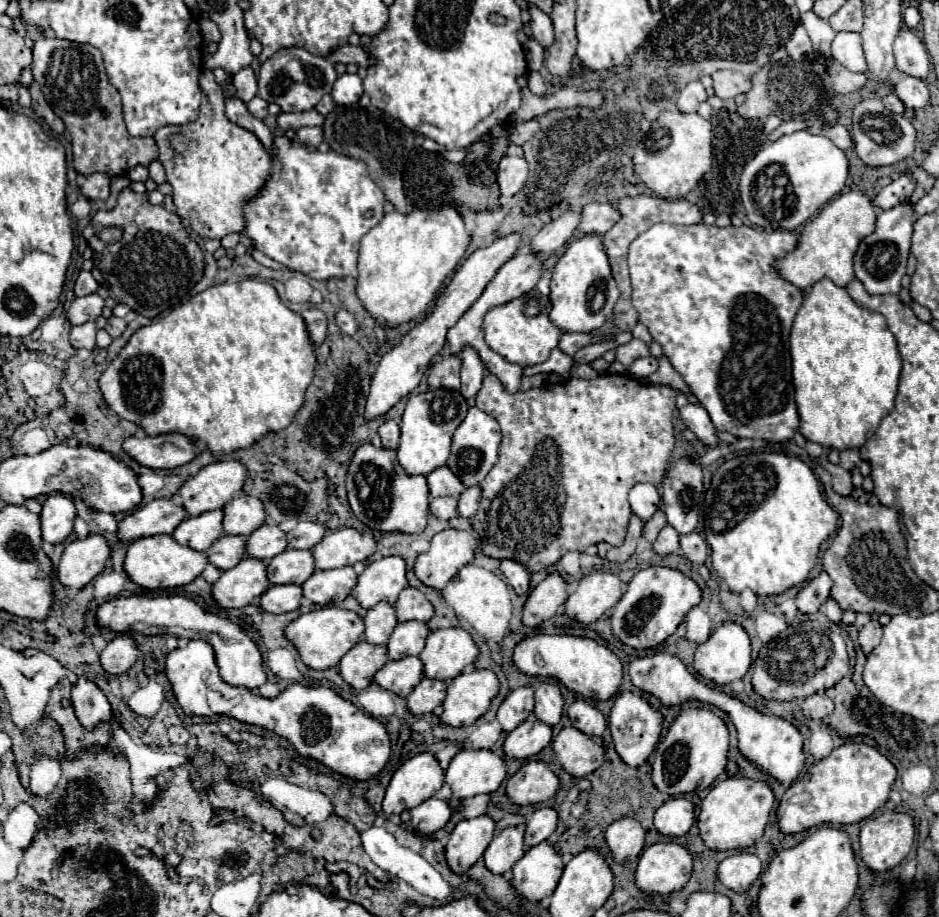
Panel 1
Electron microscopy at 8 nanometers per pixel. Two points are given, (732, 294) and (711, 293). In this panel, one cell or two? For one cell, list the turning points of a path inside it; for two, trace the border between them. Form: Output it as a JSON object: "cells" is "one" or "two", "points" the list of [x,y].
{"cells":"one","points":[[722,295]]}

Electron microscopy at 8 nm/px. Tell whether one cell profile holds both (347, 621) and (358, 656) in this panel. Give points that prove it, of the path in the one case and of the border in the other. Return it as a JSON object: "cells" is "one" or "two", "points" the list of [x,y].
{"cells":"two","points":[[337,667],[341,659],[347,654],[347,651],[353,649],[363,639]]}

